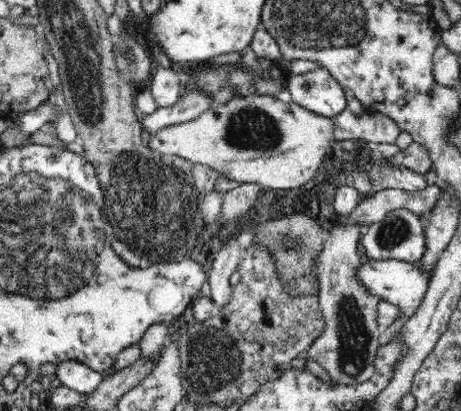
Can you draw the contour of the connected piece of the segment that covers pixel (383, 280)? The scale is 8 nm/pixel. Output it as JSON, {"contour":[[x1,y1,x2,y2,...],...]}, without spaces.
{"contour":[[398,259,385,260,364,260,358,267,358,282,375,297,380,297,391,305,397,306,401,315,393,322,392,325,384,327,380,333,380,345,385,346,394,338,393,336,401,331,404,323,408,321,420,306,422,299,425,297,431,275,428,272,422,272,416,263,408,263]]}

